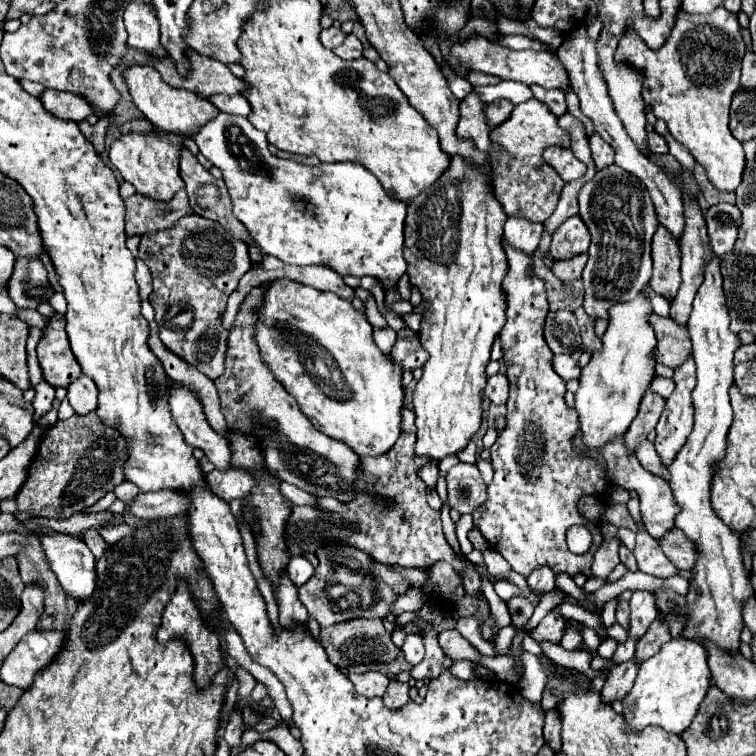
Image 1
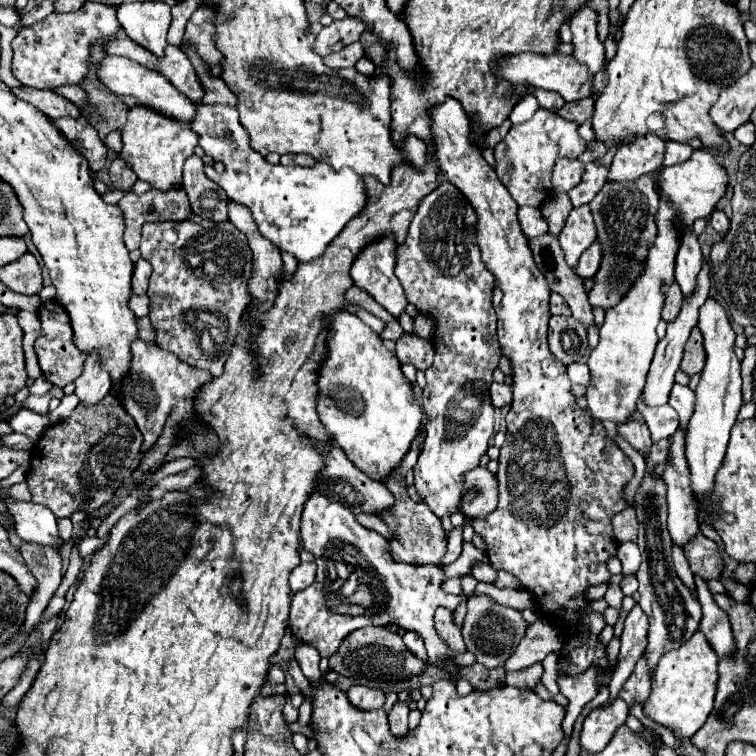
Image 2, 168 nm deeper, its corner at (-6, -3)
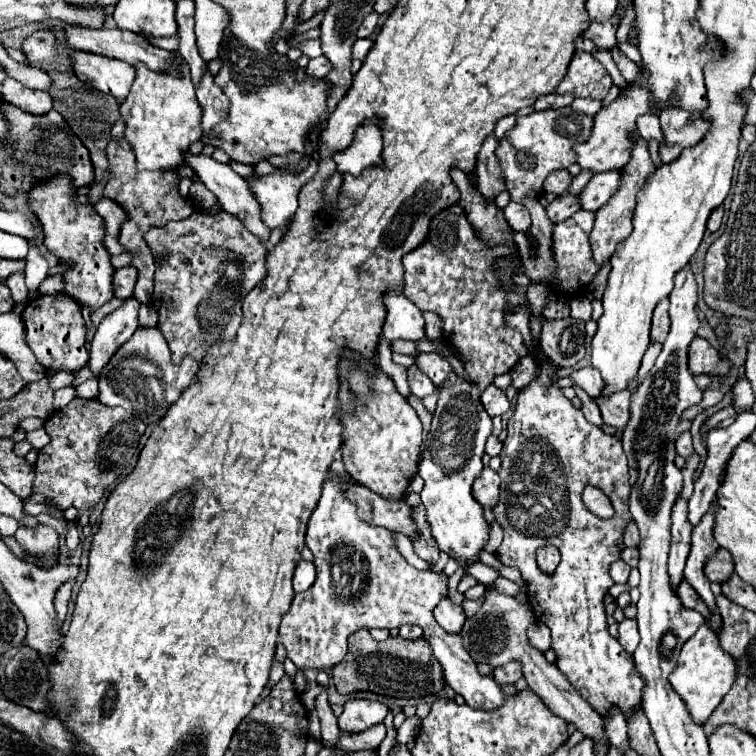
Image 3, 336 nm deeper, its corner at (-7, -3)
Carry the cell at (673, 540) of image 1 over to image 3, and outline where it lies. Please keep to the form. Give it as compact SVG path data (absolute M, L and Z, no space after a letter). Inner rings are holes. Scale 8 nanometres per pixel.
M719 548L719 552L715 556L711 556L711 560L707 560L705 564L705 576L711 582L723 582L733 574L733 560L731 554L723 548Z

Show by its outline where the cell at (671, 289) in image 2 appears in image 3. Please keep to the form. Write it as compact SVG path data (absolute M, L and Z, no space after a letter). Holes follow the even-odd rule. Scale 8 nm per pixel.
M663 298L655 312L653 312L653 320L651 320L651 342L663 342L667 338L669 332L669 300Z

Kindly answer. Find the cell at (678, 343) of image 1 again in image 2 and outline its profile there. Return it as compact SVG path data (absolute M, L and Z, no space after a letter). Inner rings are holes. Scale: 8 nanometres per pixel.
M694 328L684 346L684 358L682 358L680 370L686 372L688 376L694 376L694 374L702 372L704 360L706 360L706 354L704 354L704 346L702 346L702 334L698 328Z

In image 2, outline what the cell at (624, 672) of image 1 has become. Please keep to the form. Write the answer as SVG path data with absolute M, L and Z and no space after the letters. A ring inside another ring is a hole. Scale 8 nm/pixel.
M614 698L612 702L606 702L590 712L590 716L584 720L582 734L580 734L580 746L588 752L600 752L610 742L612 734L618 726L624 724L628 716L626 704L622 704L622 698Z

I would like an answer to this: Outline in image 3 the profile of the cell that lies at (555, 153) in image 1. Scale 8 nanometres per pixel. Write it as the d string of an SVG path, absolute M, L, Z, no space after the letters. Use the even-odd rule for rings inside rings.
M557 170L551 176L547 176L547 180L543 182L543 192L561 196L569 184L571 184L571 176L567 174L567 170Z

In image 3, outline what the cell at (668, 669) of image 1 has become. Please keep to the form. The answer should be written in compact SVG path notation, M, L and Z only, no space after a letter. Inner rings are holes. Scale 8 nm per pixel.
M703 624L683 644L677 668L669 676L669 682L675 688L675 692L683 698L683 702L687 704L687 710L691 712L693 720L697 724L705 724L707 718L711 716L711 712L719 706L719 702L723 700L723 696L735 684L735 676L737 676L737 664L735 664L735 660L727 652L723 652L723 648L719 646L717 634L711 632L711 628L707 624Z

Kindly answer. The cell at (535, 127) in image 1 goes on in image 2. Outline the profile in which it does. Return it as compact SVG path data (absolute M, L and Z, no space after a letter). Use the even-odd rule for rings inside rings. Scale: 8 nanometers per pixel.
M538 108L528 122L510 128L506 138L494 148L496 174L508 188L518 206L540 208L542 202L552 194L552 170L558 158L576 158L586 150L586 142L576 132L578 124L564 120L552 110Z

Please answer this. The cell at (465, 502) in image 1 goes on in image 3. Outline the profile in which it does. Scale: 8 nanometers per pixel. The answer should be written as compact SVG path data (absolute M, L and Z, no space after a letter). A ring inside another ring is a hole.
M485 466L473 482L473 496L481 506L495 506L499 500L499 474Z

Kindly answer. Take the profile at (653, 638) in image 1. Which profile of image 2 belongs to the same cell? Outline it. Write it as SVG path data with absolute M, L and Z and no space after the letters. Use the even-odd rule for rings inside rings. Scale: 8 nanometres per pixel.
M642 656L636 662L634 672L630 674L630 678L626 680L626 684L620 690L620 698L624 698L628 702L628 706L632 706L632 702L640 702L644 704L644 700L650 694L650 666L646 664L646 656Z

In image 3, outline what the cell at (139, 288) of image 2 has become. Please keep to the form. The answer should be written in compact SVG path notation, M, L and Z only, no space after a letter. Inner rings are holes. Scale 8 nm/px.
M125 266L115 270L115 280L113 280L113 288L115 288L115 298L127 298L133 296L133 288L137 282L137 270L133 266Z

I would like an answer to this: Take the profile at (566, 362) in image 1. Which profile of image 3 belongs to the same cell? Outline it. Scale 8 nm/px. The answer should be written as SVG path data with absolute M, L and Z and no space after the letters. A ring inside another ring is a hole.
M595 368L577 370L577 372L569 374L569 376L563 376L563 380L565 380L565 386L571 386L571 384L575 382L575 384L581 386L591 398L603 394L603 378L599 376L599 370L595 370Z

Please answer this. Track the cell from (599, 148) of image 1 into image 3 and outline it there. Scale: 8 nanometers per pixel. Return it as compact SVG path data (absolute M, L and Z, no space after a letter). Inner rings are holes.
M563 194L563 198L555 198L547 206L547 218L551 218L553 224L567 220L571 214L575 214L579 210L579 202L575 198L577 196L571 196L571 194Z

